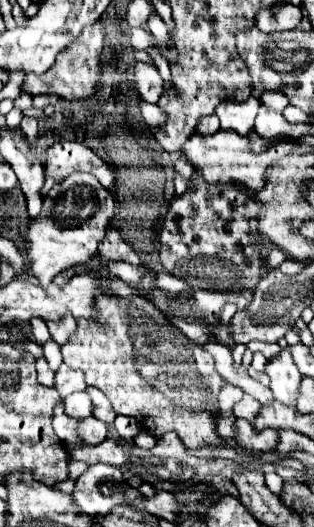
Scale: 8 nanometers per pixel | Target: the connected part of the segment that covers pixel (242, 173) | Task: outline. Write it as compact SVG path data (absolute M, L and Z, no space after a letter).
M219 130L213 136L193 134L185 142L181 152L191 160L191 164L195 168L199 168L203 172L203 176L209 184L243 184L249 190L259 192L265 186L265 172L269 170L271 162L282 156L295 153L295 147L296 145L292 142L279 142L273 143L261 154L253 154L249 136L237 136L235 130Z

